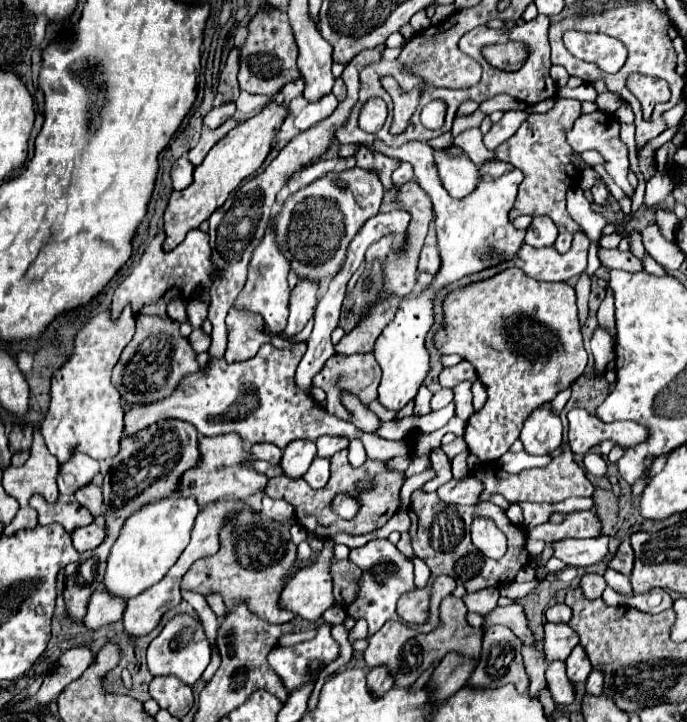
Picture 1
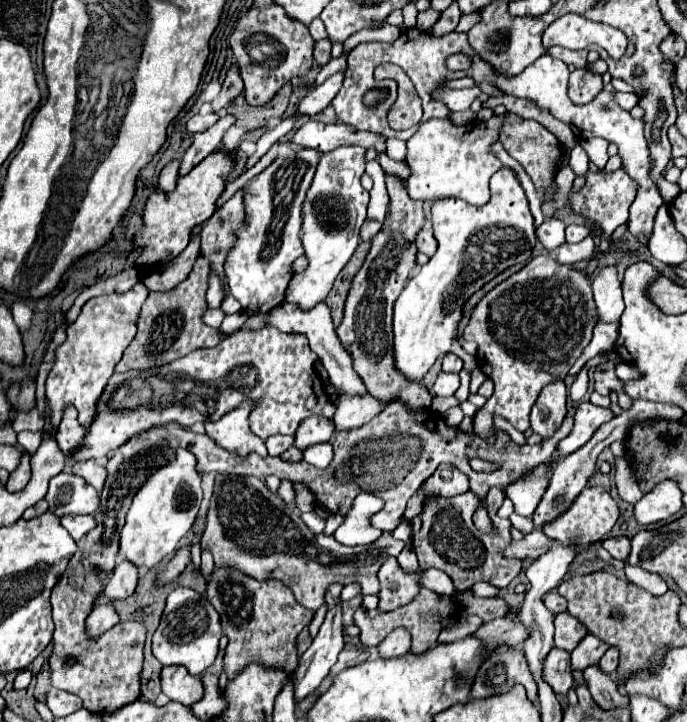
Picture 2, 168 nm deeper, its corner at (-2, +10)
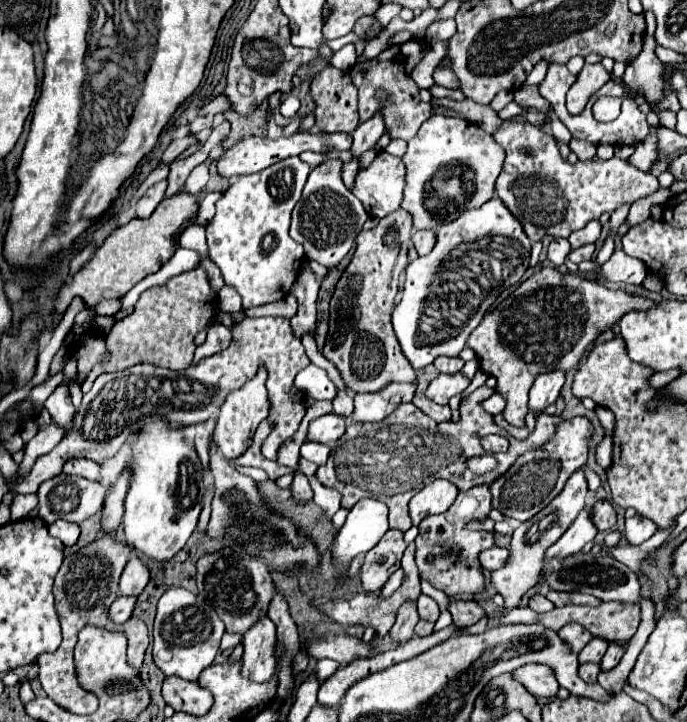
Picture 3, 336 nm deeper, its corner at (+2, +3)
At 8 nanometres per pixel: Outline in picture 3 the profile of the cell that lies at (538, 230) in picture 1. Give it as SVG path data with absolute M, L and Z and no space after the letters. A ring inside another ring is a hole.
M555 238L555 240L549 244L547 256L549 256L549 260L551 260L555 266L563 266L571 250L573 250L573 248L571 248L569 240L565 240L565 238Z

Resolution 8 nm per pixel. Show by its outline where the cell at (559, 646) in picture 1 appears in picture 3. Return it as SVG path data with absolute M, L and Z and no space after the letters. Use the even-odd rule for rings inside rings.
M567 624L567 626L563 626L563 628L559 630L559 636L561 636L567 644L571 644L571 648L573 648L575 654L579 654L579 652L585 648L585 644L593 638L591 632L589 632L587 628L583 628L581 624Z

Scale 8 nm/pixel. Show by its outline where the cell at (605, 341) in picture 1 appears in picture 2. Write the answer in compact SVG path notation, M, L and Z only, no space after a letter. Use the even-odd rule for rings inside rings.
M603 267L599 277L593 281L593 295L597 305L599 323L615 323L623 313L621 281L615 267Z

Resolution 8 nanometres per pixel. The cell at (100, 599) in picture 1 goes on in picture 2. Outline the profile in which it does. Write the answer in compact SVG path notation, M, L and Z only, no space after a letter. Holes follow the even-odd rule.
M119 561L109 577L109 583L105 585L105 597L111 601L127 599L133 595L137 587L137 567L133 567L129 561Z

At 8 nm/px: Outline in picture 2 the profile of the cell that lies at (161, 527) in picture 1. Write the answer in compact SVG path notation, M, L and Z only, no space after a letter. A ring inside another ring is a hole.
M187 449L177 451L177 459L157 469L133 497L119 539L119 555L135 567L153 569L163 565L189 533L201 505L201 477L195 471L195 457Z

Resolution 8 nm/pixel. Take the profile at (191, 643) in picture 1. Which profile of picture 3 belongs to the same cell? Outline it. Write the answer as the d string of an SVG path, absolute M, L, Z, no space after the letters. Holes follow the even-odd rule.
M169 588L157 604L153 628L153 660L165 676L197 680L199 674L215 660L223 632L225 624L209 604L201 602L185 588Z

